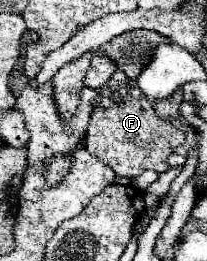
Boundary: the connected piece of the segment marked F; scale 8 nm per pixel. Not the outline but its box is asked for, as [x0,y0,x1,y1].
[85,71,183,179]

